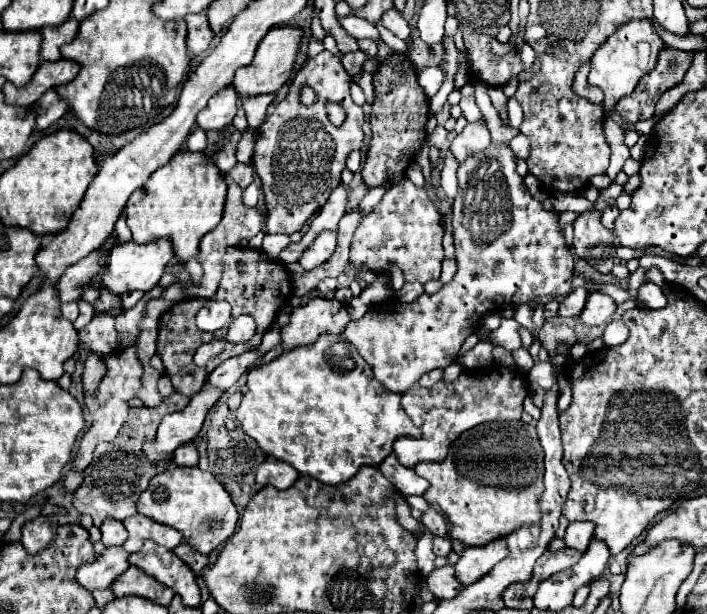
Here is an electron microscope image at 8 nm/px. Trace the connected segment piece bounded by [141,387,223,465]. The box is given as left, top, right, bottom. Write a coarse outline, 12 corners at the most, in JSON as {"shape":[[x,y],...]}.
{"shape":[[205,387],[165,415],[143,453],[153,465],[191,441],[223,391]]}

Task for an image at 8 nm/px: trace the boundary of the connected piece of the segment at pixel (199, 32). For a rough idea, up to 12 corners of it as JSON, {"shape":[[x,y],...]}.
{"shape":[[205,11],[187,15],[187,51],[207,51],[213,33]]}

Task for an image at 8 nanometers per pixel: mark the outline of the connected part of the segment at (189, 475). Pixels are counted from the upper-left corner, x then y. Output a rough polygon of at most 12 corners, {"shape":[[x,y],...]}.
{"shape":[[169,467],[137,511],[203,555],[233,535],[237,509],[199,467]]}

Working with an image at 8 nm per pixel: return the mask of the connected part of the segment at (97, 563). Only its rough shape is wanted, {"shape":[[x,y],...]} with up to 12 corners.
{"shape":[[109,547],[77,569],[87,591],[109,589],[127,571],[127,551]]}

